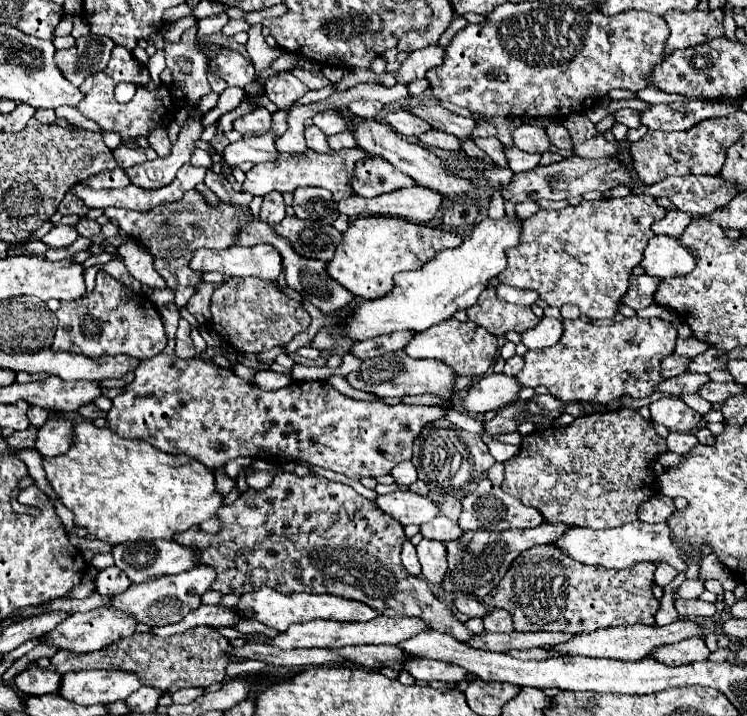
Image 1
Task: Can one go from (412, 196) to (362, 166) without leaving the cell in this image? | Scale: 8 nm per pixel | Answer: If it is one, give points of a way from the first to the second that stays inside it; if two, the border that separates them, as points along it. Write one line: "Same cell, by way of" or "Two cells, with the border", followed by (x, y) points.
Two cells, with the border (351, 193), (359, 195), (359, 197), (373, 198), (383, 195), (383, 193), (392, 193), (393, 191), (416, 184)

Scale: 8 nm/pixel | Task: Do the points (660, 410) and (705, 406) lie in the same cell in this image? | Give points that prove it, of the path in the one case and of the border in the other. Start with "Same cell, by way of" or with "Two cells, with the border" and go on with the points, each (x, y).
Two cells, with the border (679, 397), (688, 407), (691, 407), (702, 416)

